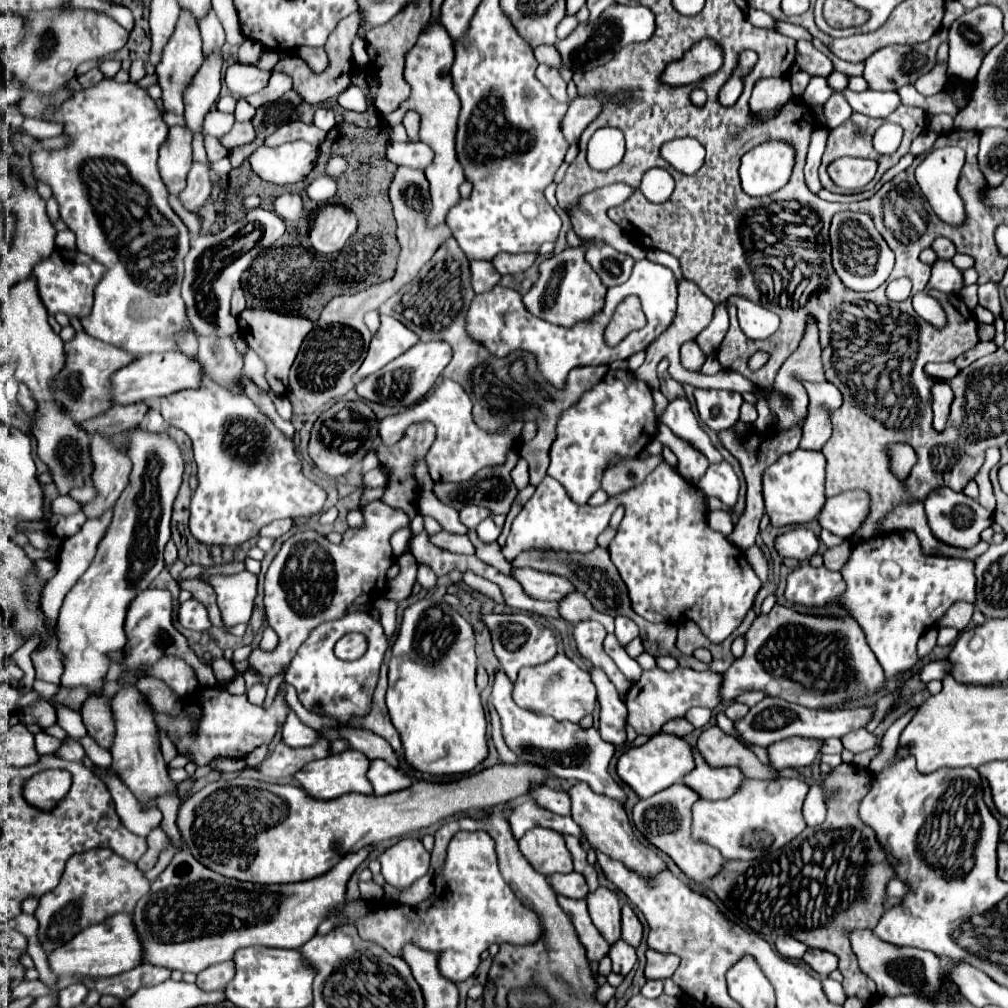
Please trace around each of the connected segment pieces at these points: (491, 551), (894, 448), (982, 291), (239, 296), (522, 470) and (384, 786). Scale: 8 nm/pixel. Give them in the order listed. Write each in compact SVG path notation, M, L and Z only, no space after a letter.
M469 530L469 537L473 539L473 543L475 543L475 547L477 547L475 555L477 555L483 563L493 565L497 571L501 571L503 575L509 575L509 577L511 577L513 565L511 565L511 563L507 563L507 559L503 557L499 543L489 543L489 545L487 545L487 543L479 541L479 539L477 539L477 533L471 530Z
M891 445L889 453L891 453L891 467L893 467L895 475L899 479L905 479L917 461L915 451L909 445Z
M995 283L979 285L979 305L985 307L985 309L991 309L993 315L999 313L999 295L997 295Z
M240 288L236 289L231 299L231 314L238 316L246 308L246 300L244 297L243 290Z
M519 459L519 463L511 471L511 477L513 477L517 489L523 489L529 483L529 467L527 467L527 461L525 459Z
M377 759L377 761L371 761L371 767L369 767L369 773L367 773L373 789L375 789L375 795L387 795L387 793L395 793L395 791L401 791L401 789L407 789L413 781L403 775L399 769L391 767L389 763Z

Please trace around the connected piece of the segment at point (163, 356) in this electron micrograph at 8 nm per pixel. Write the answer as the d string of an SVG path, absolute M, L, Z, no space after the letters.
M149 353L133 361L131 365L119 369L113 375L113 401L121 405L129 403L139 403L139 401L157 401L163 395L173 395L175 391L181 389L191 389L191 387L203 387L205 379L203 367L199 367L197 359L187 359L183 353Z

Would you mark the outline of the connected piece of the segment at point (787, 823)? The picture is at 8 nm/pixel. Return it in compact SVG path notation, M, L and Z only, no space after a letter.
M747 779L729 799L701 799L693 805L693 835L695 839L717 847L725 859L757 859L759 855L767 855L769 851L787 845L807 827L801 813L805 795L807 783L801 779Z

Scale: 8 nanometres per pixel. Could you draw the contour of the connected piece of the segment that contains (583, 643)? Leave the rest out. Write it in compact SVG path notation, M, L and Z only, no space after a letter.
M583 621L573 625L573 637L579 647L579 653L589 659L593 665L601 667L609 681L617 687L617 691L627 691L629 681L623 677L623 673L615 667L613 659L603 651L603 639L607 637L607 631L603 631L603 625L597 621Z

